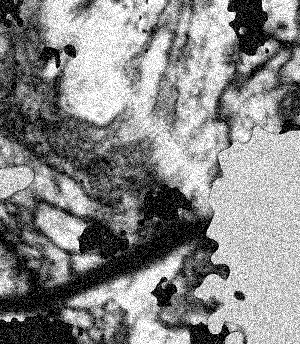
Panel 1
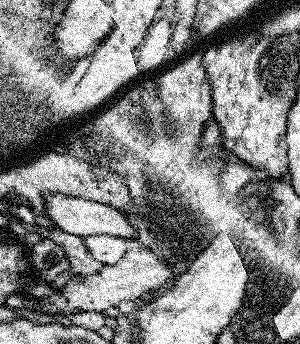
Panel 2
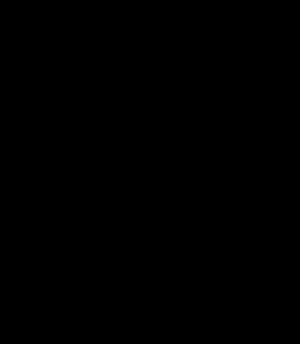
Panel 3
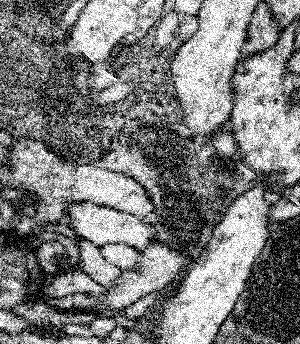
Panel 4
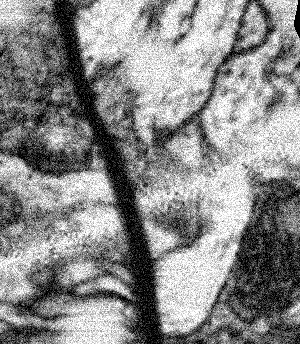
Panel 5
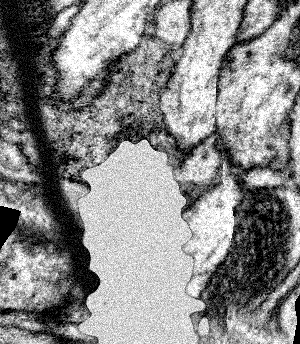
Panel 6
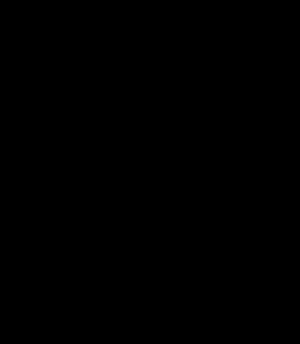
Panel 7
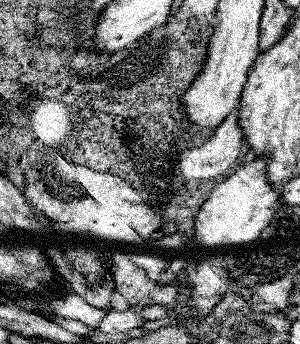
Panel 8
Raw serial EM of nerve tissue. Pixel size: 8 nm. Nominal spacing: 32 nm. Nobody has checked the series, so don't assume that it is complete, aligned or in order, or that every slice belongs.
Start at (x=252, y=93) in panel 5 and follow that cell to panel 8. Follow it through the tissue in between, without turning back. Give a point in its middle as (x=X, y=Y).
(x=281, y=112)

